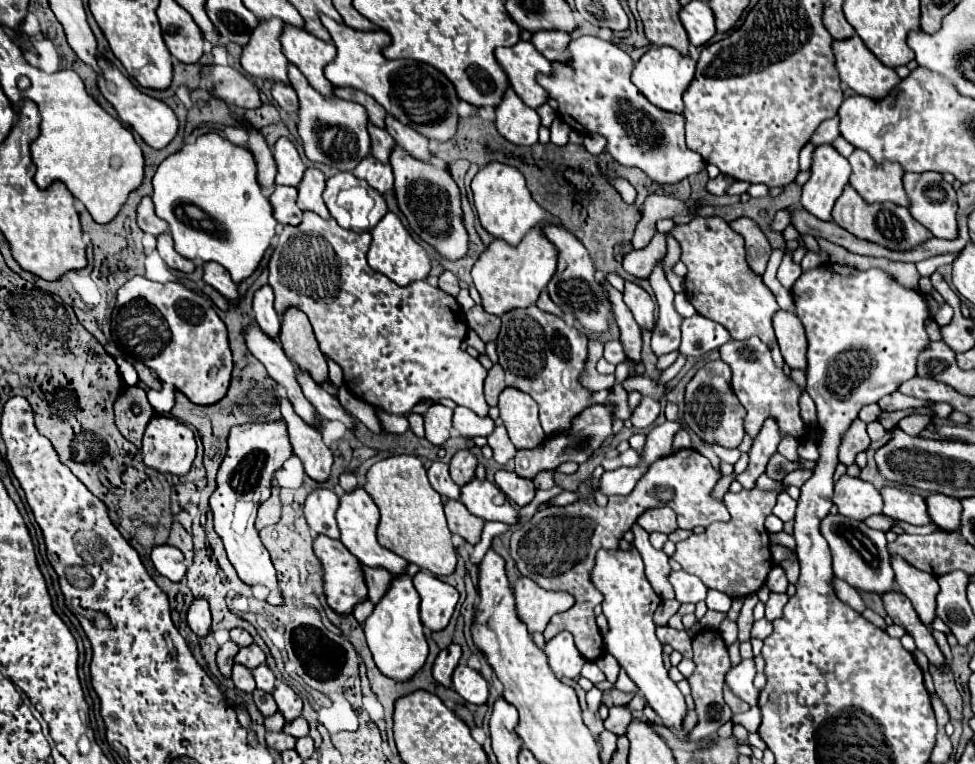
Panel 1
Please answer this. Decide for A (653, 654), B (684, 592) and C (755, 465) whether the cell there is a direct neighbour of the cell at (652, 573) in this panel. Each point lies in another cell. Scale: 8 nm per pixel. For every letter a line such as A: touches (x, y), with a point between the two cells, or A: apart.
A: touches (645, 574)
B: touches (671, 584)
C: apart

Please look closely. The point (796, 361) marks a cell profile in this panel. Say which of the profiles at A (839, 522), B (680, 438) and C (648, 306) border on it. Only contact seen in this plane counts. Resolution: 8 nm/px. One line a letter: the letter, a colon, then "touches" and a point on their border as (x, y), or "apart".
A: apart
B: apart
C: apart

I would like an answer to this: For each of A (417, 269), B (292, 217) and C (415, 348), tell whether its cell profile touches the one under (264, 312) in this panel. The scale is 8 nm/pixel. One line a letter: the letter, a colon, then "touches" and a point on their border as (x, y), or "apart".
A: apart
B: apart
C: touches (273, 299)

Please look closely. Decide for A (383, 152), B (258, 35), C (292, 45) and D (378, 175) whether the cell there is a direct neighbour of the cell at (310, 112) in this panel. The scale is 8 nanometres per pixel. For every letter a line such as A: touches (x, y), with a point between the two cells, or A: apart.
A: touches (370, 137)
B: touches (288, 75)
C: touches (309, 82)
D: touches (360, 162)

